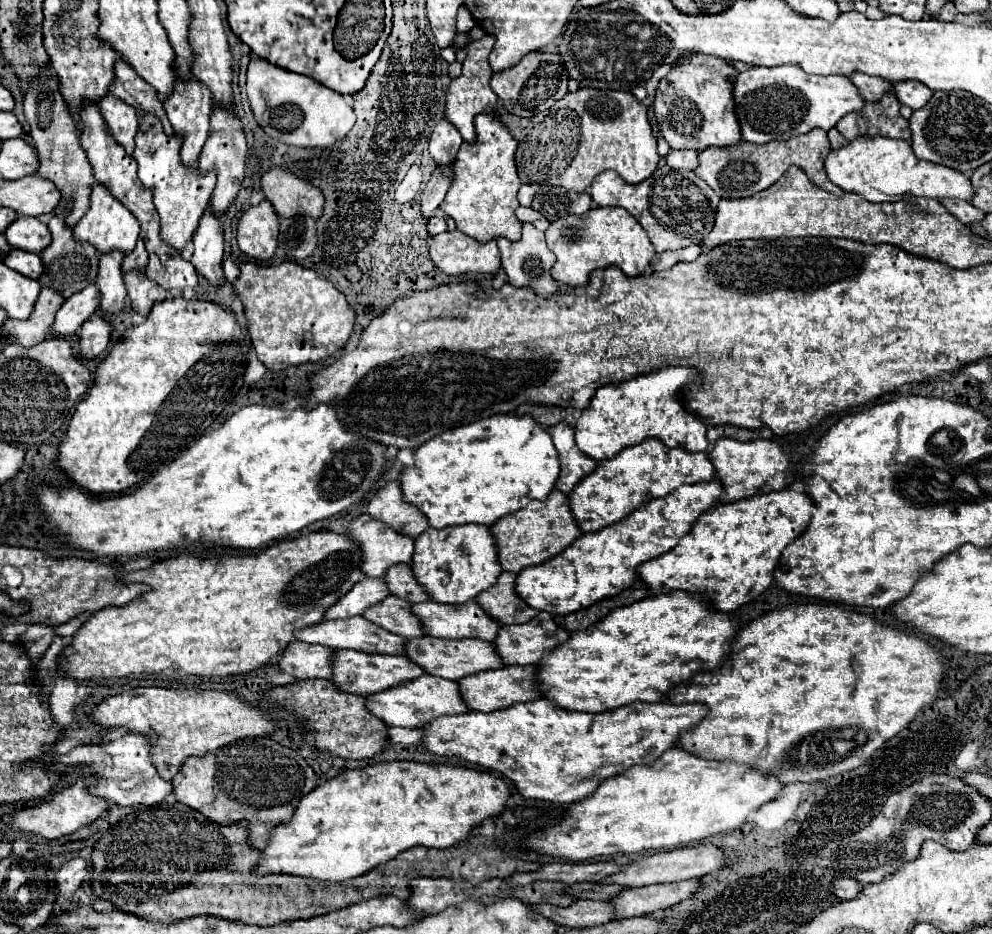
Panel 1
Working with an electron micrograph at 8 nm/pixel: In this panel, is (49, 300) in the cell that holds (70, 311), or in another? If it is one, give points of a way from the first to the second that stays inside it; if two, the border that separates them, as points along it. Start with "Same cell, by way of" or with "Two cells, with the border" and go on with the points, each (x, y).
Two cells, with the border (54, 337), (53, 324), (56, 318), (56, 313), (64, 304), (65, 298)

